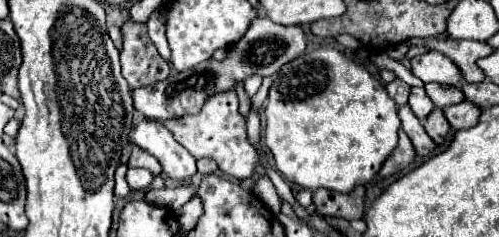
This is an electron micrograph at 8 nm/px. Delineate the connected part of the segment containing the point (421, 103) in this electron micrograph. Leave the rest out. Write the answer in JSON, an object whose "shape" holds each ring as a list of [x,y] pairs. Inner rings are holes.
{"shape":[[[412,87],[408,103],[410,103],[410,109],[414,111],[414,115],[420,121],[424,121],[432,113],[432,109],[434,109],[434,103],[430,101],[430,97],[426,95],[426,91],[422,87]]]}

